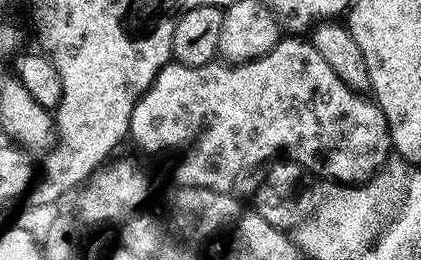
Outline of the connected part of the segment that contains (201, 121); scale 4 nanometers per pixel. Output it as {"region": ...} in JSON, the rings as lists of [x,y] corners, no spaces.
{"region":[[[283,38],[275,45],[265,56],[260,56],[258,60],[252,60],[246,64],[227,64],[224,62],[210,62],[199,66],[198,68],[188,68],[185,64],[170,62],[163,66],[155,78],[155,82],[135,102],[135,110],[131,110],[131,122],[129,123],[128,139],[134,140],[143,151],[149,156],[173,156],[177,165],[173,168],[173,176],[176,182],[183,188],[206,188],[216,192],[234,191],[233,187],[244,178],[248,172],[253,172],[257,167],[268,165],[278,158],[288,158],[294,164],[303,164],[306,168],[312,170],[318,177],[326,176],[329,180],[337,180],[341,186],[356,186],[365,184],[372,180],[391,159],[391,149],[393,143],[389,137],[389,127],[387,118],[383,110],[372,99],[366,98],[362,93],[352,92],[347,85],[340,80],[339,75],[331,68],[330,63],[319,54],[315,48],[305,38]]]}

